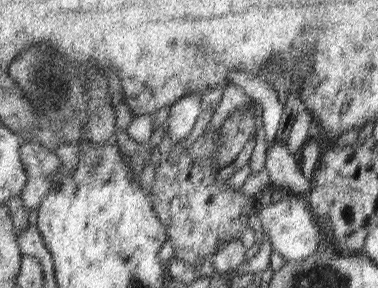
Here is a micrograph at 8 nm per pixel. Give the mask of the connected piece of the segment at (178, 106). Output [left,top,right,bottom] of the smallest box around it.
[167,93,204,143]

